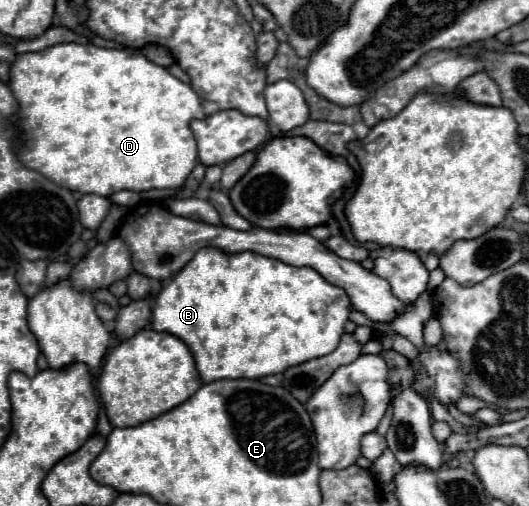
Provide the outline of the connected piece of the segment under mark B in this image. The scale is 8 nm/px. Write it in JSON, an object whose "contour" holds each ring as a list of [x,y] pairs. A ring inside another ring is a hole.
{"contour":[[[205,247],[159,291],[153,303],[153,329],[167,331],[187,343],[203,383],[217,379],[261,379],[335,351],[349,311],[349,295],[341,287],[327,283],[311,267],[293,267],[253,251],[225,253]]]}

